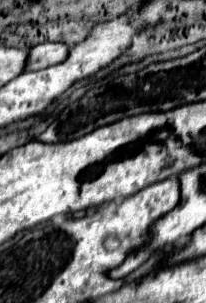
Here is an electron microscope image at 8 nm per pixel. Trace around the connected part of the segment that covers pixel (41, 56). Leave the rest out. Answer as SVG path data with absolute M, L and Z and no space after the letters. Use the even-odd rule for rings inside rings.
M41 43L29 49L27 55L27 69L25 71L39 71L61 63L67 57L67 45L63 43Z

